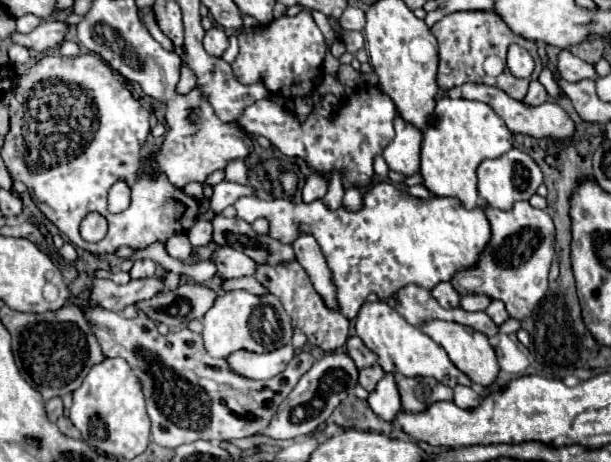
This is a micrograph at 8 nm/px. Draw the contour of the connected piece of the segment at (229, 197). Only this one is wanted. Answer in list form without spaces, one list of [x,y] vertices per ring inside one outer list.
[[[222,180],[214,186],[214,194],[210,198],[210,206],[212,210],[218,214],[222,212],[226,206],[234,204],[240,196],[246,196],[246,194],[252,194],[254,190],[248,188],[248,186],[242,186],[242,184],[234,184],[234,182],[228,182],[228,180]]]

